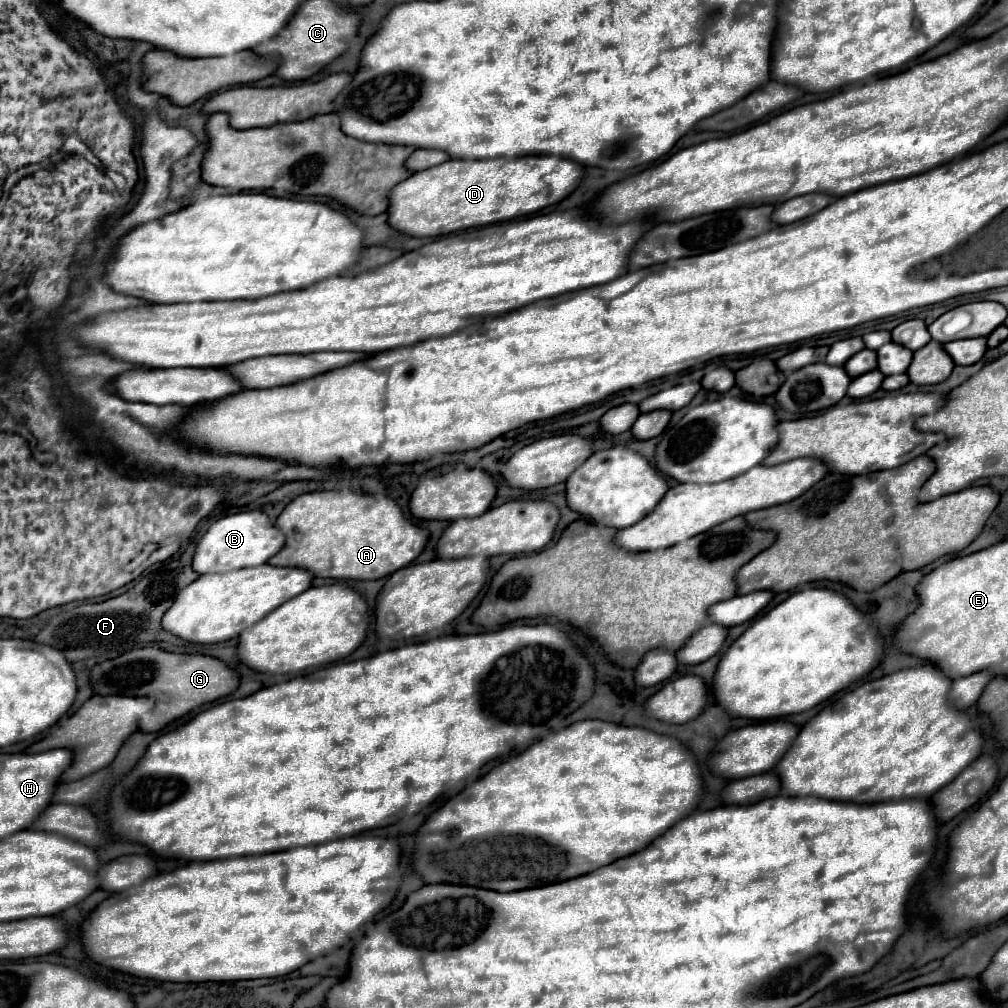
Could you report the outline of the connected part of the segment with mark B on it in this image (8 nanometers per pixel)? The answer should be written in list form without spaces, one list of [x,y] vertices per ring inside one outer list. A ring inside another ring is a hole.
[[[259,509],[241,511],[211,523],[203,539],[197,543],[197,551],[193,555],[193,569],[203,575],[203,573],[233,571],[243,567],[257,567],[261,563],[267,563],[269,557],[277,555],[281,545],[285,545],[285,533],[277,529],[275,519],[271,519],[267,513]]]

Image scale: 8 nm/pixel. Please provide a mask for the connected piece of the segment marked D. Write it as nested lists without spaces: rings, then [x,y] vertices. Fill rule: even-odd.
[[[525,155],[515,159],[449,159],[413,173],[389,195],[389,223],[413,237],[441,237],[537,213],[571,195],[583,179],[583,165],[565,157]]]

